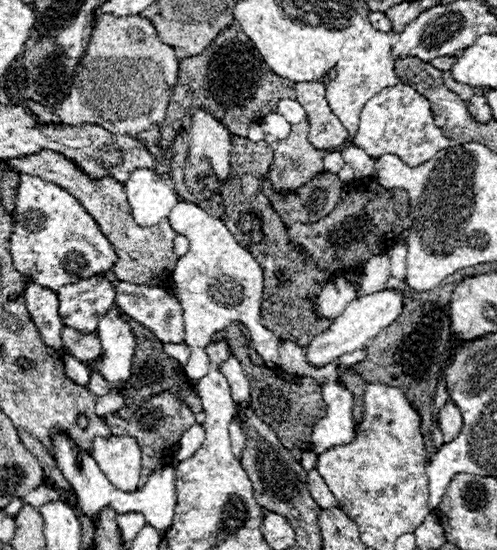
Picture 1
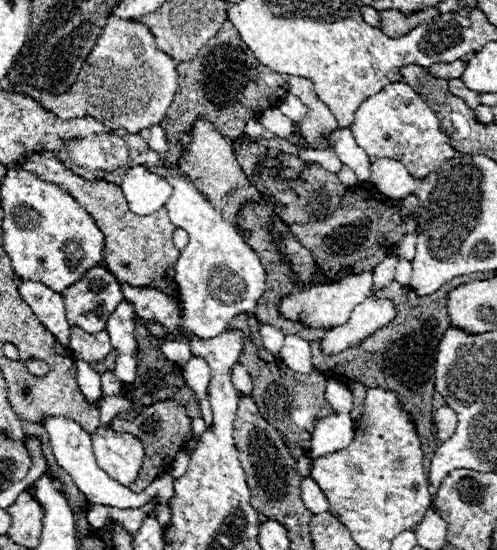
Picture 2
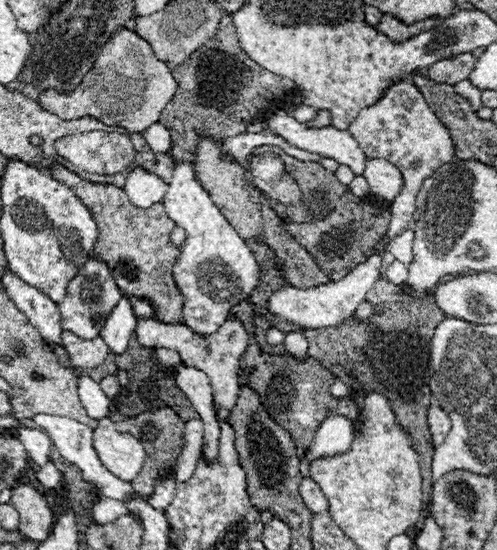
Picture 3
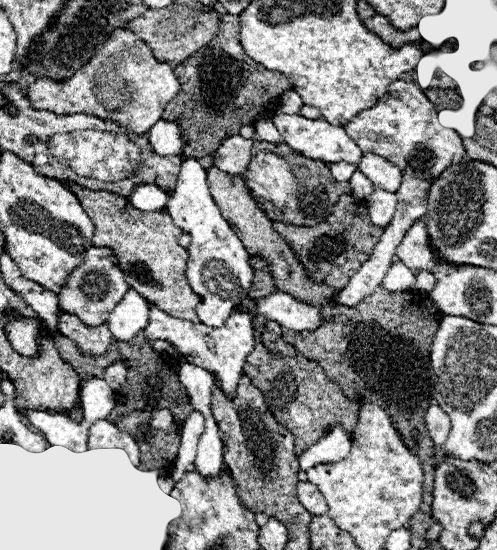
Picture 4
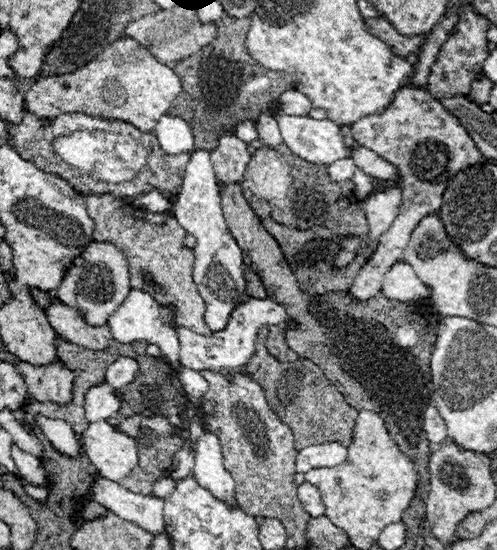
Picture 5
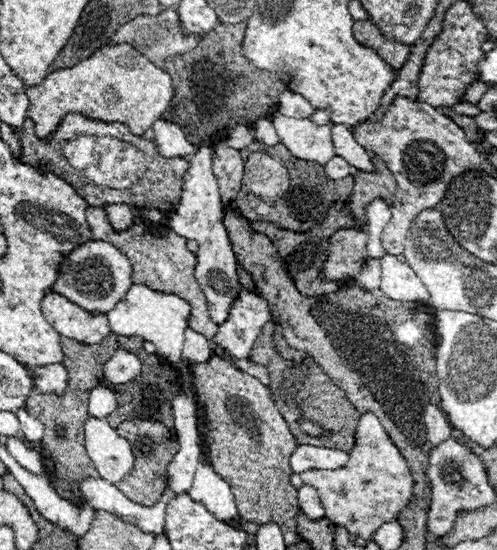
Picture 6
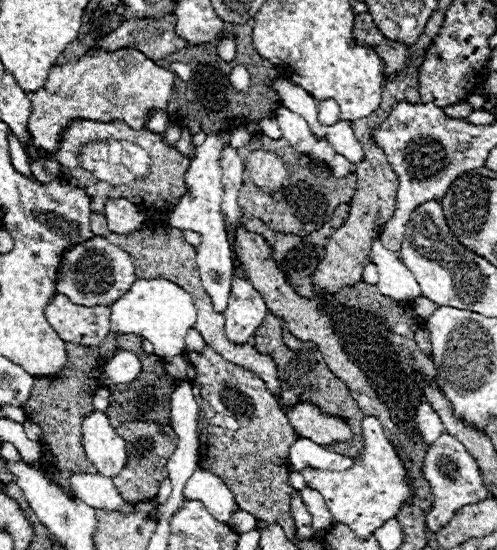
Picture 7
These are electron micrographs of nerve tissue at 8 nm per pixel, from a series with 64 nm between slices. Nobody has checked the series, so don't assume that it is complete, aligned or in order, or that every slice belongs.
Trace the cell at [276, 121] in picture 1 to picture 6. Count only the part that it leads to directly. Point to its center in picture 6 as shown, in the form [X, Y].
[311, 142]

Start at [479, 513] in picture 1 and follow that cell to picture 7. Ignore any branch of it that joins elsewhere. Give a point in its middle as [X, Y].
[456, 480]

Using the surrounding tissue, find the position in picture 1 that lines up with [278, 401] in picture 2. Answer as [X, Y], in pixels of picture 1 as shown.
[276, 400]

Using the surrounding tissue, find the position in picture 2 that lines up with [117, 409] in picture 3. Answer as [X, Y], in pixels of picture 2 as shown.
[117, 405]

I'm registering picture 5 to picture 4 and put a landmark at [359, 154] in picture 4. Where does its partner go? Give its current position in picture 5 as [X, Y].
[361, 154]

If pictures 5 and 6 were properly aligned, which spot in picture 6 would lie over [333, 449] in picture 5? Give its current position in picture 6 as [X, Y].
[332, 449]

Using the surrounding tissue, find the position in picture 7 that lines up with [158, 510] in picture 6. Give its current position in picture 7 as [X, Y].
[157, 504]

